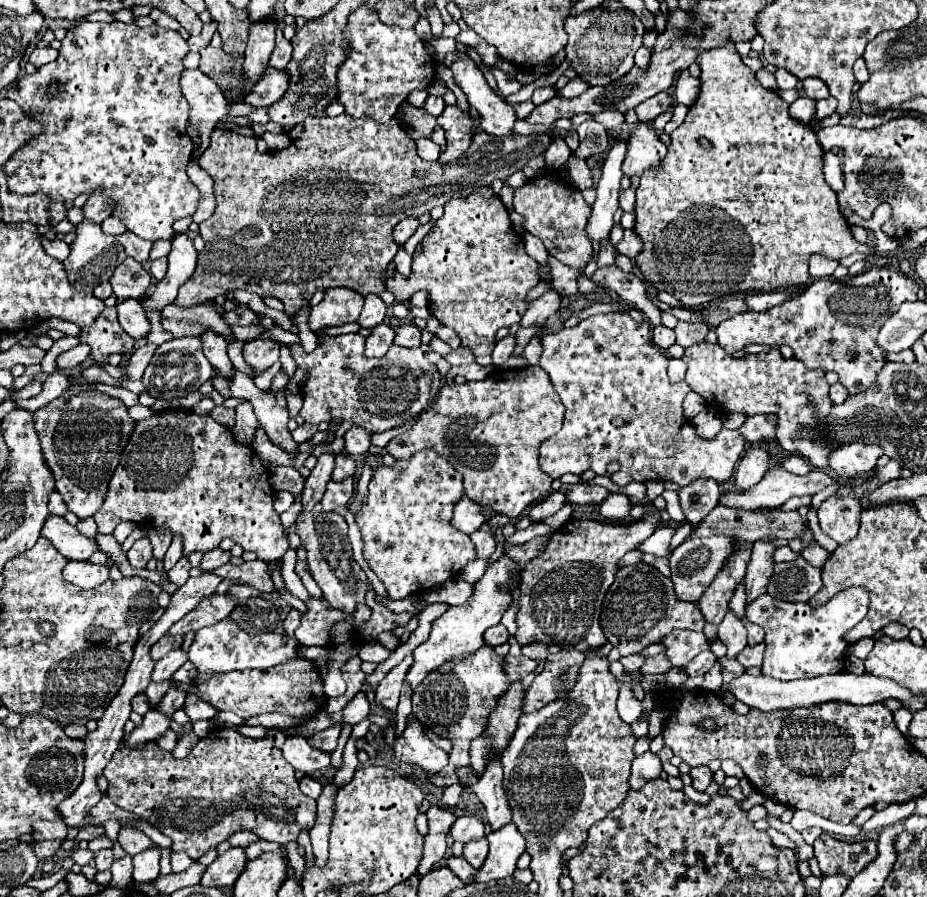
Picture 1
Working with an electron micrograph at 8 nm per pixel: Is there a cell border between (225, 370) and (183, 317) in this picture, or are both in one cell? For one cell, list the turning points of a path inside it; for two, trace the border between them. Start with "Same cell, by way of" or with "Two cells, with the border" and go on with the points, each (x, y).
Two cells, with the border (200, 337), (200, 334), (202, 334), (202, 332), (205, 332), (207, 329), (210, 329), (216, 331), (218, 334), (221, 334), (228, 341)

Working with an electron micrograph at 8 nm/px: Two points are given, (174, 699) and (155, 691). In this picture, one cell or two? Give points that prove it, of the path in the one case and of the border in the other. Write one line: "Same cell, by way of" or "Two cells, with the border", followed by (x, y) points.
Two cells, with the border (159, 709), (160, 704), (163, 702), (163, 697), (169, 690), (170, 682)

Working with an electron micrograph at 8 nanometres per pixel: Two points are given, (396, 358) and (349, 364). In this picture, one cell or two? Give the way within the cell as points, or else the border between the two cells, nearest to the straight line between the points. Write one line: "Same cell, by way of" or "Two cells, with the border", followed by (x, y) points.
Same cell, by way of (368, 365)

